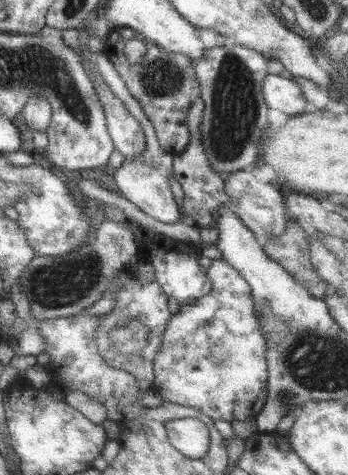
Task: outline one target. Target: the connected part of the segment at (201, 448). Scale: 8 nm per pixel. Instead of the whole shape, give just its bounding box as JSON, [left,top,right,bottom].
[167,418,212,459]

